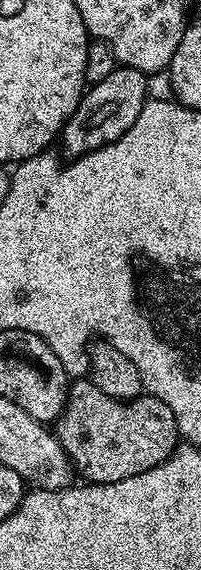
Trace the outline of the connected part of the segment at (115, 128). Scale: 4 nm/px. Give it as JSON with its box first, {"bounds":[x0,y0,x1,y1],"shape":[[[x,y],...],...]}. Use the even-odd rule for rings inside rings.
{"bounds":[60,65,149,156],"shape":[[[118,65],[108,77],[93,84],[62,129],[60,143],[63,143],[67,156],[87,155],[123,136],[136,123],[143,105],[148,102],[148,83],[149,78],[142,71]]]}

